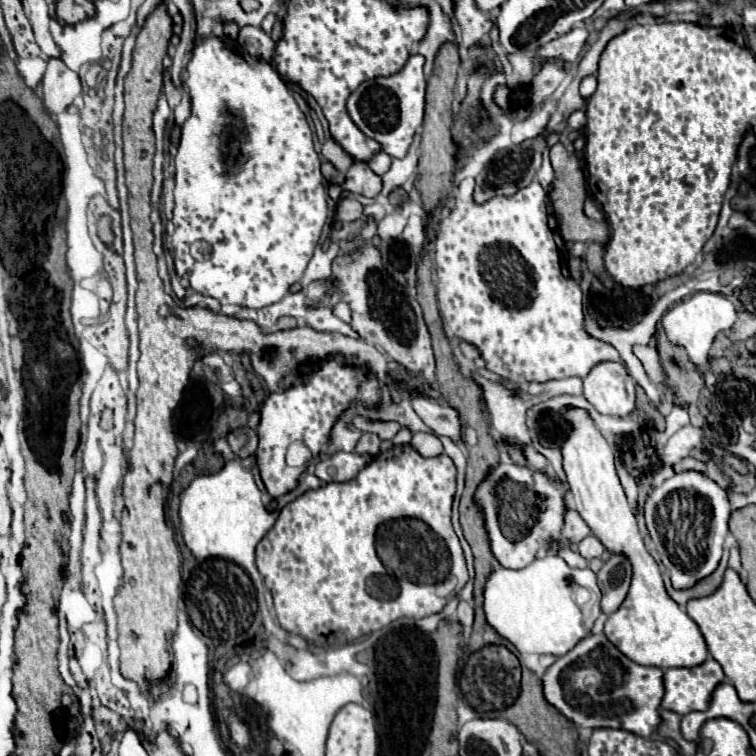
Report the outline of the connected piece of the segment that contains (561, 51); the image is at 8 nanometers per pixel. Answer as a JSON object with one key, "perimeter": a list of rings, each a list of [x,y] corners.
{"perimeter":[[[574,27],[572,31],[568,31],[566,35],[562,35],[560,39],[554,39],[552,43],[544,45],[538,49],[540,57],[548,57],[548,59],[560,59],[560,61],[570,61],[578,59],[580,51],[584,49],[586,41],[588,41],[588,29],[584,27]]]}

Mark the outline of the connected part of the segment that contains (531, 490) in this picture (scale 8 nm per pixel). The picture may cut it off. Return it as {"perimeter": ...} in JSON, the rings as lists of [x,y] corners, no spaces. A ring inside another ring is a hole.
{"perimeter":[[[496,465],[484,485],[476,491],[476,501],[484,509],[486,529],[492,543],[492,553],[506,569],[524,569],[536,553],[550,541],[560,537],[564,523],[564,493],[560,485],[550,483],[548,475],[518,465]],[[540,515],[540,531],[530,531]]]}

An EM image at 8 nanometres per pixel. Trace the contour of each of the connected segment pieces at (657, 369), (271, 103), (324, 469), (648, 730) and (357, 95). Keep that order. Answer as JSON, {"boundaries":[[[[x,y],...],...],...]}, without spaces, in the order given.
{"boundaries":[[[[636,347],[634,355],[642,361],[644,371],[650,377],[650,381],[654,381],[654,383],[664,383],[666,381],[666,373],[662,369],[658,351],[654,347]]],[[[216,35],[200,39],[194,49],[192,49],[192,59],[186,67],[188,79],[186,85],[192,95],[192,115],[186,119],[182,125],[182,137],[180,137],[180,147],[174,159],[176,165],[176,187],[174,187],[174,235],[172,235],[172,245],[174,245],[174,265],[178,277],[186,279],[190,287],[202,295],[210,295],[218,299],[220,303],[230,303],[230,305],[242,305],[242,307],[266,307],[270,303],[280,301],[290,285],[300,281],[308,261],[312,259],[314,247],[320,239],[323,227],[327,221],[329,210],[327,206],[328,193],[324,177],[320,173],[320,159],[318,153],[314,151],[312,143],[312,131],[308,127],[308,121],[304,113],[300,111],[298,103],[294,101],[292,93],[288,91],[286,83],[282,77],[276,73],[276,69],[270,63],[264,63],[262,59],[252,59],[244,47],[240,47],[236,41],[230,39],[220,39]]],[[[336,453],[328,459],[322,459],[314,467],[314,475],[324,481],[324,483],[344,483],[352,481],[360,469],[364,469],[370,463],[368,455],[358,455],[358,453]]],[[[590,635],[580,641],[572,651],[562,655],[542,677],[544,697],[552,703],[564,717],[586,729],[610,727],[626,729],[640,737],[650,737],[662,723],[660,703],[664,697],[664,671],[658,667],[644,667],[622,655],[604,635]]],[[[412,55],[402,71],[390,77],[378,77],[372,81],[364,81],[346,103],[350,119],[356,123],[356,127],[368,135],[370,139],[378,141],[382,145],[382,151],[390,157],[404,157],[416,129],[422,125],[424,115],[424,91],[426,91],[426,79],[424,79],[424,57]]]]}

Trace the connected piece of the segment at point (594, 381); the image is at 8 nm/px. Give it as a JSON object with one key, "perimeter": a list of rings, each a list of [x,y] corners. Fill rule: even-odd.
{"perimeter":[[[598,363],[584,377],[584,397],[602,415],[626,417],[636,409],[636,385],[622,363]]]}

